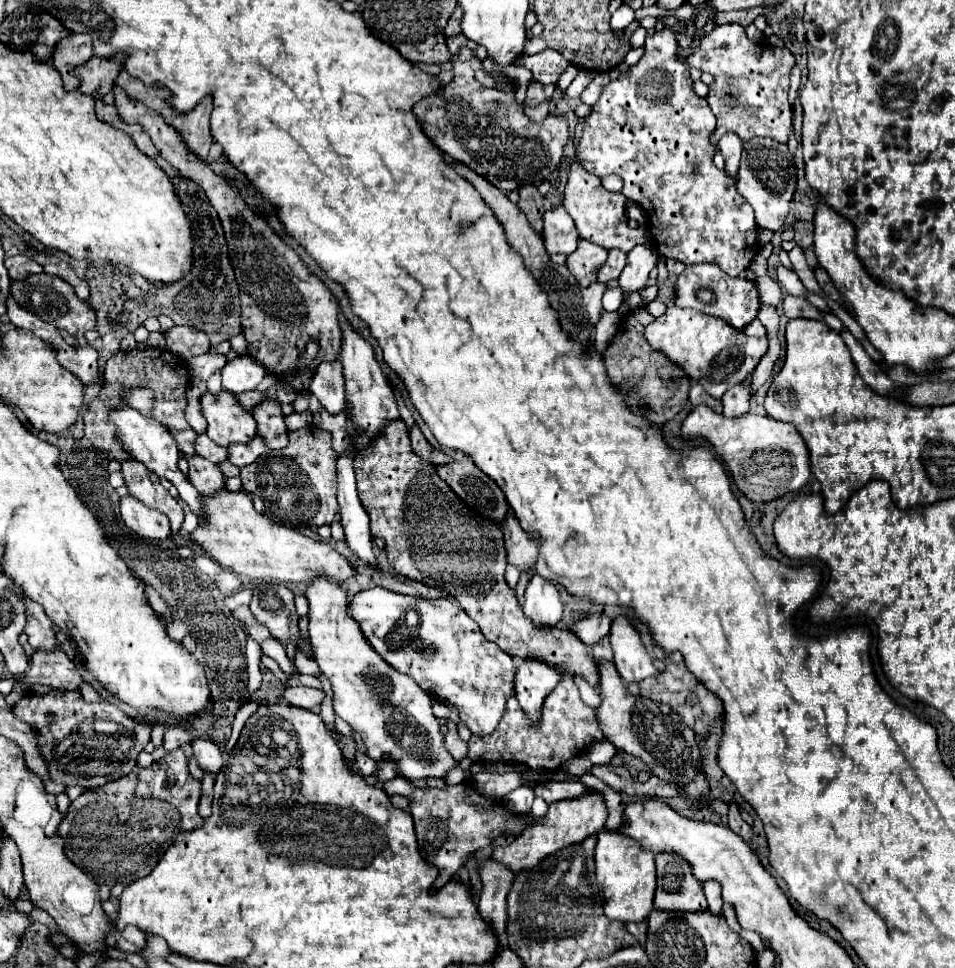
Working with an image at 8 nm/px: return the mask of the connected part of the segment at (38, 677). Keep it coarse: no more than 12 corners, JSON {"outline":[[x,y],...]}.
{"outline":[[33,650],[25,684],[77,690],[75,664],[61,650]]}

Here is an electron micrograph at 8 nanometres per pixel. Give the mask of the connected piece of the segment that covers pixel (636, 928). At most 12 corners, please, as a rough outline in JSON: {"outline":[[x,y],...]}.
{"outline":[[647,922],[627,924],[627,930],[643,946],[647,936]]}

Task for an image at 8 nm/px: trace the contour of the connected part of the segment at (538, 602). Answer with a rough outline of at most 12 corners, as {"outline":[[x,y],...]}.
{"outline":[[535,574],[523,612],[537,628],[557,628],[559,590]]}

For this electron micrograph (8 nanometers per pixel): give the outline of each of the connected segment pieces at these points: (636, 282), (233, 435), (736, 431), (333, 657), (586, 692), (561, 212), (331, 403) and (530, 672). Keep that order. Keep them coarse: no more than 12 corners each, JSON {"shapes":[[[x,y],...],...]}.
{"shapes":[[[651,242],[627,252],[619,276],[623,298],[645,288],[659,252]],[[231,392],[203,394],[207,436],[219,446],[247,444],[255,420]],[[699,404],[685,438],[709,440],[753,502],[811,476],[805,440],[771,416]],[[333,594],[309,598],[335,714],[405,780],[459,766],[431,696],[367,644]],[[575,678],[581,700],[589,708],[599,708],[599,694],[585,684],[583,678]],[[563,206],[545,212],[549,254],[571,254],[579,234]],[[321,362],[311,394],[329,414],[345,412],[343,366]],[[523,660],[515,696],[531,726],[543,700],[565,678],[539,660]]]}

